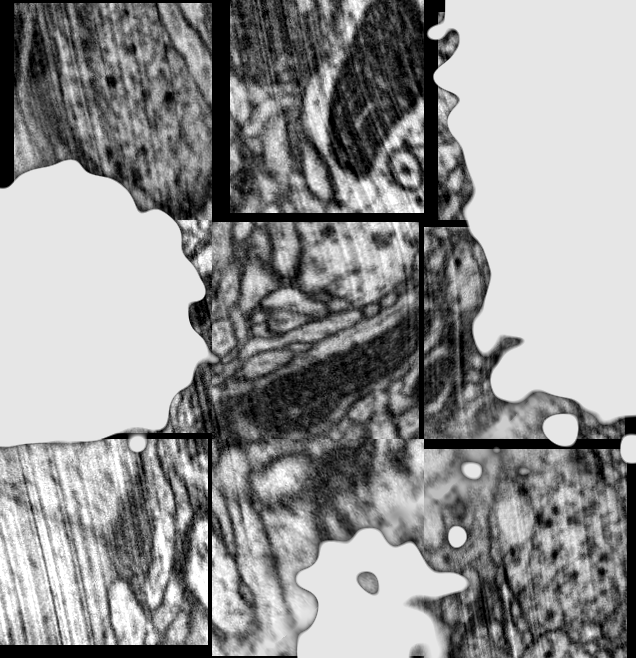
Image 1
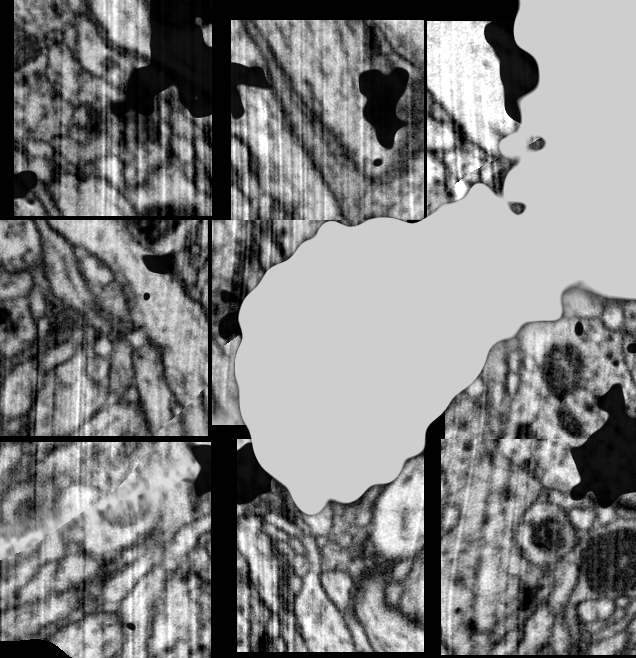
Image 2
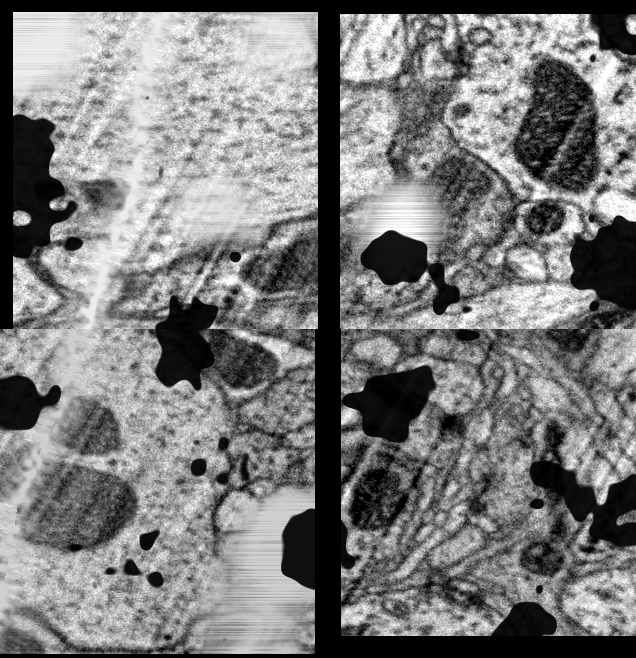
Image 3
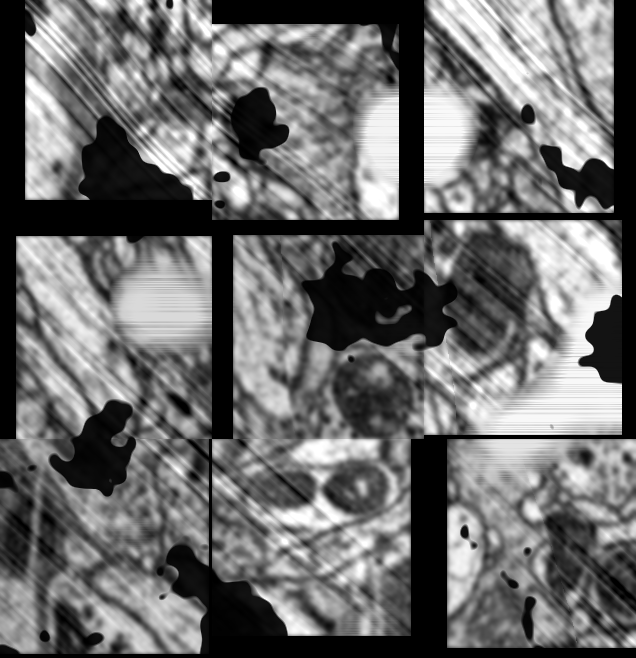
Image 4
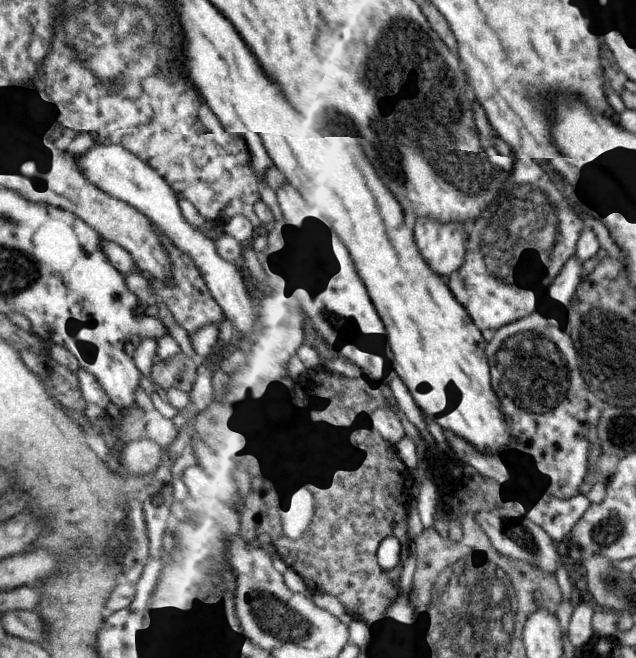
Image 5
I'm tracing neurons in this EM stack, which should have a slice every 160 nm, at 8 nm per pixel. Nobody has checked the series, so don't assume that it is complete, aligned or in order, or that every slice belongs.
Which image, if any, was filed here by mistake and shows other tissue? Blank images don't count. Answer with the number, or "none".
3

